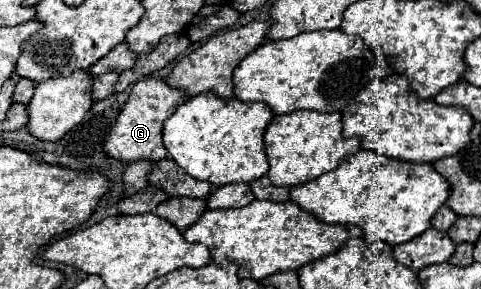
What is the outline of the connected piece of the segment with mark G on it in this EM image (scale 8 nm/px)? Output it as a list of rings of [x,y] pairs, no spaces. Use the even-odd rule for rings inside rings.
[[[161,78],[139,80],[131,88],[123,110],[119,112],[117,122],[115,122],[113,130],[109,132],[109,136],[105,140],[105,154],[109,158],[117,158],[117,160],[127,162],[127,164],[129,162],[137,162],[137,160],[157,162],[157,160],[167,158],[167,150],[165,150],[163,140],[161,140],[161,128],[163,128],[163,122],[183,102],[187,102],[185,94],[181,94],[181,90],[169,88]]]

